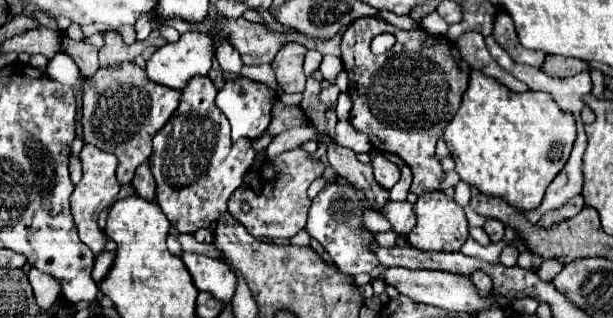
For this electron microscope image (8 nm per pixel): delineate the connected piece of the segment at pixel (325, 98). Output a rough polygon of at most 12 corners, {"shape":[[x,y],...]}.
{"shape":[[335,84],[321,88],[319,100],[329,106],[337,102],[339,88]]}

